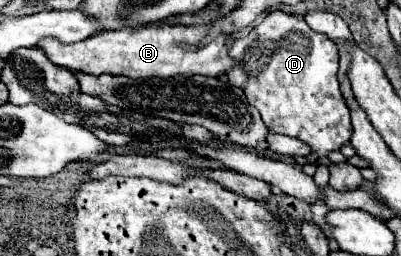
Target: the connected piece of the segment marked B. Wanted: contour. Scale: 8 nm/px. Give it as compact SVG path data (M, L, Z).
M144 26L144 28L120 28L120 30L104 30L82 42L64 44L56 38L42 38L36 48L40 48L46 58L62 68L72 72L86 72L92 76L112 74L112 76L128 76L128 78L168 78L178 74L202 74L202 76L220 76L232 68L232 58L226 50L226 36L220 34L216 40L198 50L186 50L178 46L178 42L196 44L208 34L208 26Z

